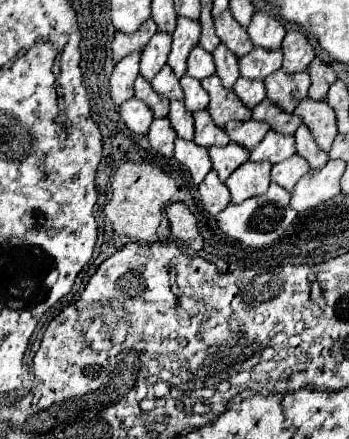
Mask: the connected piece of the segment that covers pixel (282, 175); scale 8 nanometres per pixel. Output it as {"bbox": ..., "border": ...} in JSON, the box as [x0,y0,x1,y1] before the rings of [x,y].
{"bbox":[271,154,309,190],"border":[[[293,154],[291,158],[283,160],[283,162],[277,162],[271,170],[271,180],[281,184],[283,188],[289,188],[293,190],[293,186],[297,184],[297,180],[309,172],[309,162],[305,158],[301,158],[299,154]]]}

